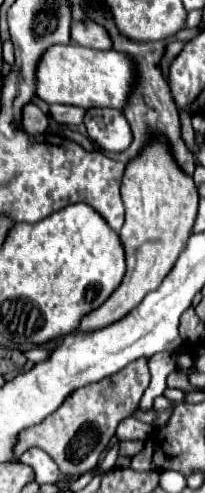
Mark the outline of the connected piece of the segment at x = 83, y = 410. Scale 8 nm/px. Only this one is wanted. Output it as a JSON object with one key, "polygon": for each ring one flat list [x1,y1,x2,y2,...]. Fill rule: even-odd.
{"polygon":[[136,359,132,361,132,365,128,365,128,369,122,369,120,373,114,373,112,377,104,377,104,381,98,381,96,385,86,385,84,389,76,389,66,401,64,405,60,405,60,409,56,409,56,413,52,413,52,417,46,417,40,425,36,427,28,427,24,429,24,433,20,433,20,441,16,441,16,459,28,451,30,447,38,447,42,451,46,451,58,465,58,469,64,475,80,475,84,471,90,471,96,467,100,453,106,449,108,441,114,437,116,433,116,425,124,419,130,417,132,411,138,407,146,387,150,383,150,373,148,373,148,359]]}

